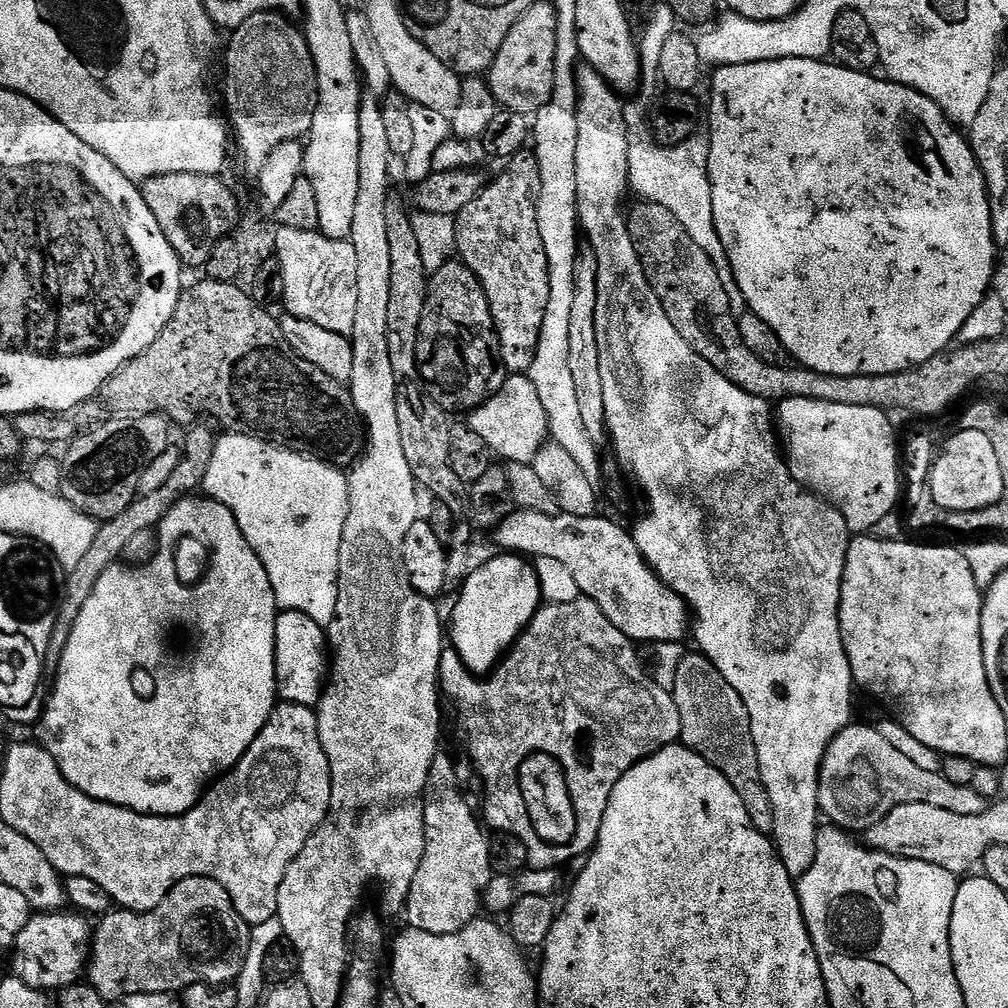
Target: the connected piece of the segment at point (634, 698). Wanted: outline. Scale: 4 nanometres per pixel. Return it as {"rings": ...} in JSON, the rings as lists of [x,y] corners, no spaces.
{"rings":[[[583,598],[541,606],[500,663],[483,678],[468,671],[455,648],[445,647],[440,659],[440,690],[456,703],[460,728],[464,731],[468,752],[473,756],[475,775],[484,783],[482,820],[493,833],[505,832],[517,841],[532,836],[534,826],[530,814],[526,814],[526,802],[520,789],[520,767],[533,752],[553,756],[564,767],[569,781],[573,782],[578,776],[582,778],[584,796],[576,796],[576,800],[584,800],[584,832],[580,832],[580,840],[592,840],[596,812],[606,814],[604,800],[610,802],[610,794],[622,774],[638,761],[679,741],[678,706],[674,706],[671,691],[663,689],[649,673],[648,676],[644,673],[636,648],[633,640],[622,634],[593,600]]]}

